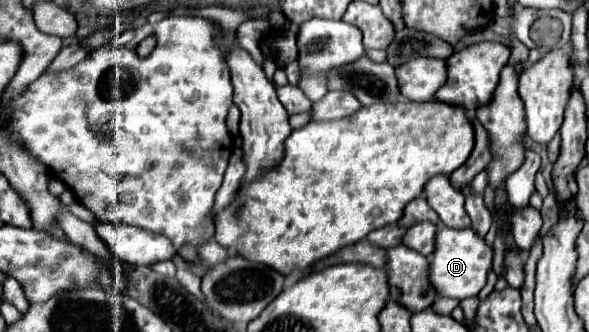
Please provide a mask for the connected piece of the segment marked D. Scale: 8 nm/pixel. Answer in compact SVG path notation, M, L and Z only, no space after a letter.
M440 225L436 233L436 251L430 263L430 281L442 297L466 299L476 297L488 281L488 271L492 269L494 249L486 243L484 237L474 233L472 227L448 229Z

